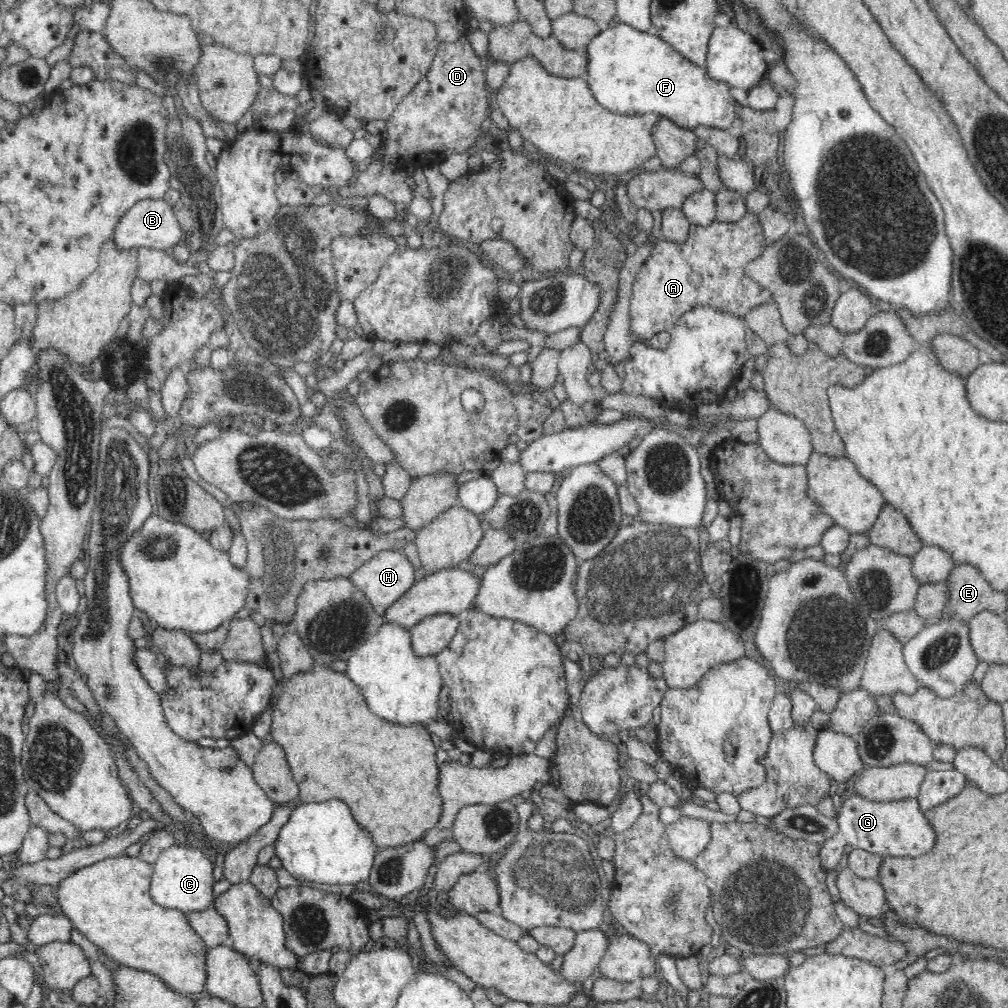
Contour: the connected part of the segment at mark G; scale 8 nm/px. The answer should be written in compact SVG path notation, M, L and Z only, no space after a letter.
M850 795L836 810L838 833L853 848L884 857L916 857L932 850L936 833L930 827L924 812L920 810L918 799L900 801L873 801L862 795Z

